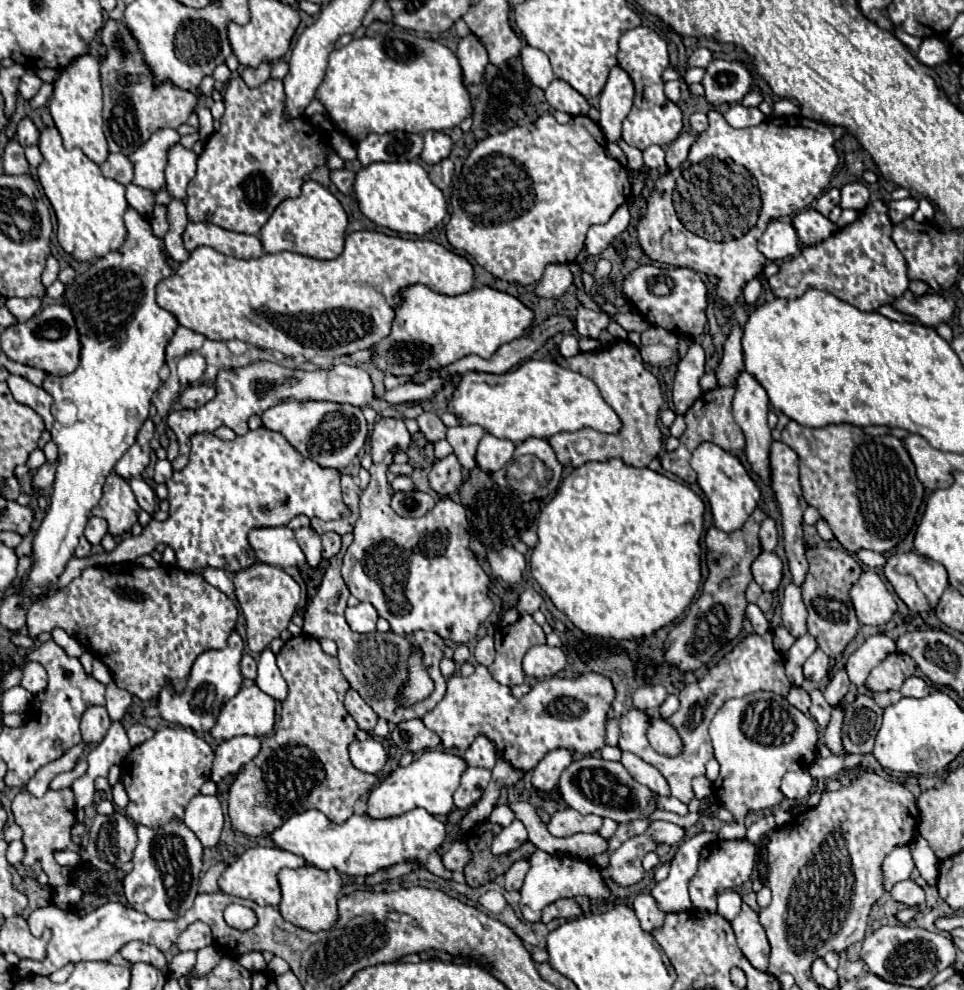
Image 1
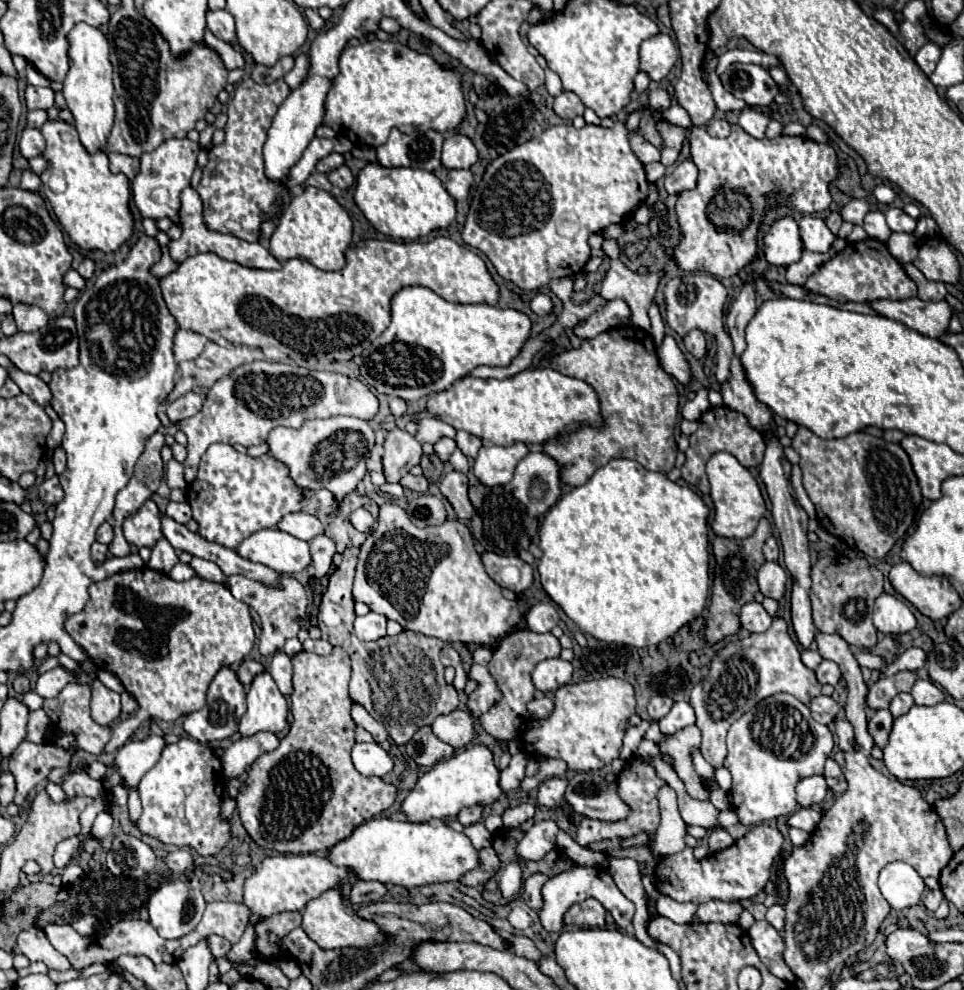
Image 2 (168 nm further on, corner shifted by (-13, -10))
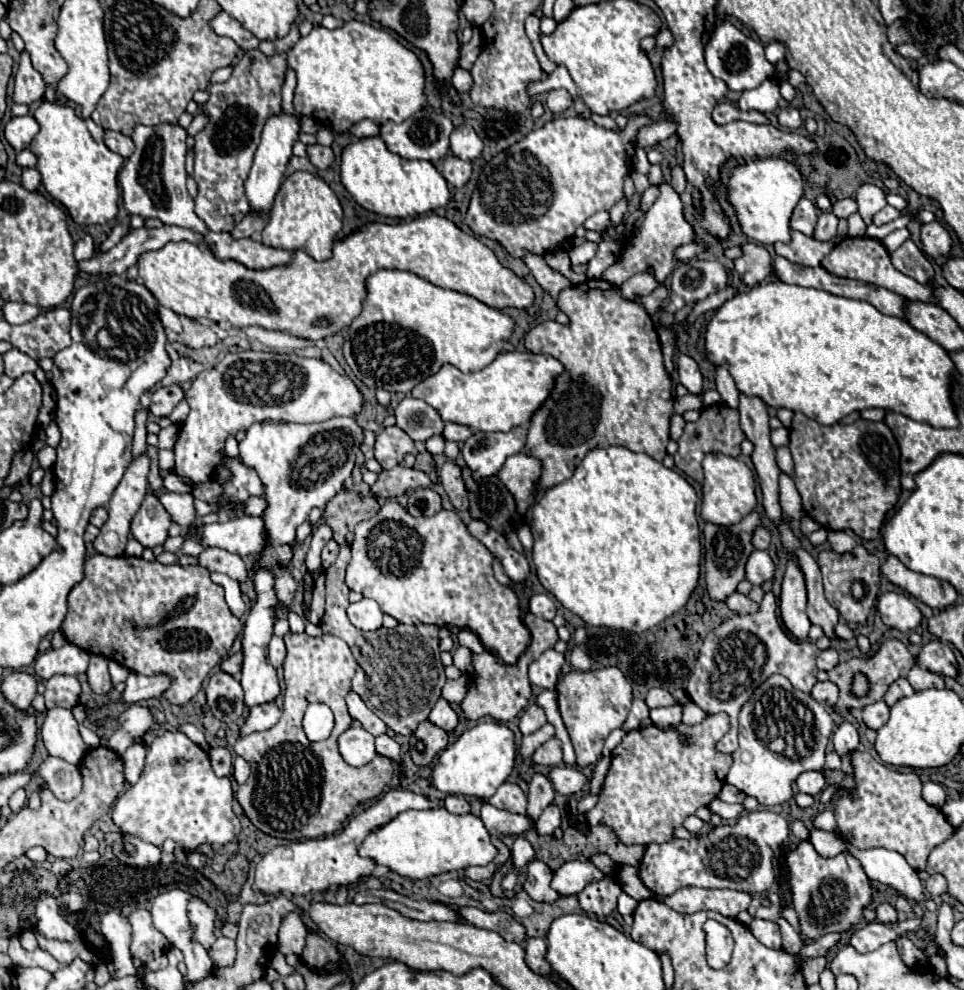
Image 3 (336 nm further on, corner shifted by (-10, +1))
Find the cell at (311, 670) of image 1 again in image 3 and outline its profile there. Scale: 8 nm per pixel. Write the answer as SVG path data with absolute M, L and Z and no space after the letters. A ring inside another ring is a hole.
M288 632L284 636L288 656L284 660L284 682L286 682L286 694L284 694L284 708L282 708L282 718L280 722L266 730L266 732L254 732L250 736L238 738L234 750L238 756L242 756L250 768L252 774L242 784L236 792L236 800L240 794L240 806L248 820L262 830L268 836L274 838L284 838L284 840L306 840L306 838L318 838L318 836L328 836L334 834L336 830L342 828L342 824L348 820L348 816L354 812L356 806L366 804L376 800L384 786L392 780L392 760L377 754L374 763L366 764L362 768L354 768L344 762L340 750L338 750L338 736L352 726L352 716L348 714L346 708L346 694L350 692L350 680L358 668L348 644L332 634L322 634L320 638L312 638L308 634L294 634ZM312 702L322 702L330 706L336 718L336 726L332 730L332 736L324 742L308 742L304 730L302 730L302 716L306 712L306 706Z

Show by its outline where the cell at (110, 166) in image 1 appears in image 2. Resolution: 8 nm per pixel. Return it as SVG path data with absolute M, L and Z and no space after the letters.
M109 153L109 167L113 173L125 173L129 179L133 179L139 171L139 159L131 155Z

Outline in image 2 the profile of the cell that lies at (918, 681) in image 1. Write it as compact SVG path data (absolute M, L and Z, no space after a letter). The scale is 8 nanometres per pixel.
M917 679L917 683L911 689L911 695L917 705L937 705L945 699L943 691L933 681L923 681L923 679Z

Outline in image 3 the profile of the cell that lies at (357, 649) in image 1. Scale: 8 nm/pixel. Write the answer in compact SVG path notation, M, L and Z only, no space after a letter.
M340 546L336 562L326 570L326 610L322 616L322 630L326 634L342 638L356 662L358 670L352 678L352 690L364 700L364 704L384 720L388 728L392 728L396 734L410 736L414 728L428 718L430 710L434 708L436 700L442 694L442 688L446 684L444 666L440 662L440 650L438 650L438 626L432 624L418 624L418 626L406 626L398 624L396 628L380 628L378 634L364 634L356 630L348 616L348 586L344 582L344 570L350 562L350 546Z

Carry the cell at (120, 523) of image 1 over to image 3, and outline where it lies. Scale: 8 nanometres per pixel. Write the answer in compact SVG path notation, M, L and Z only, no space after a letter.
M148 494L132 518L132 536L148 548L154 548L158 544L164 544L168 538L168 528L172 520L166 508L160 504L160 500L154 494Z

